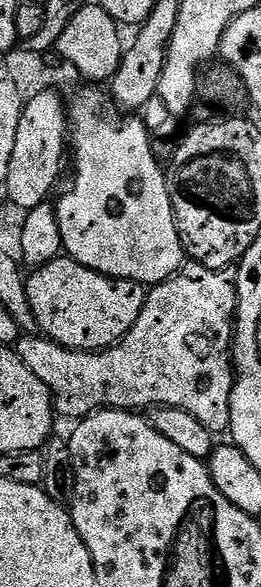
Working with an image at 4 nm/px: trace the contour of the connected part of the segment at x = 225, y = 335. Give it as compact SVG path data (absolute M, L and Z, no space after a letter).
M187 261L182 269L177 274L171 276L169 280L159 282L157 286L149 287L146 299L144 300L144 308L140 312L136 324L132 324L132 328L115 346L109 346L106 350L69 350L67 346L62 346L45 336L22 336L19 337L16 343L16 352L20 356L20 360L24 360L24 364L32 372L32 376L36 376L36 380L40 380L40 384L44 384L48 388L50 400L54 403L55 411L61 417L63 414L66 418L81 420L90 414L95 414L97 410L142 412L147 408L171 406L172 408L180 408L184 412L196 416L196 420L200 420L200 424L204 424L204 428L208 428L211 435L225 435L230 428L230 401L232 400L232 388L234 387L235 376L234 363L232 361L232 343L234 340L234 323L237 312L238 287L235 275L226 270L213 270L207 266L201 266L198 262Z

